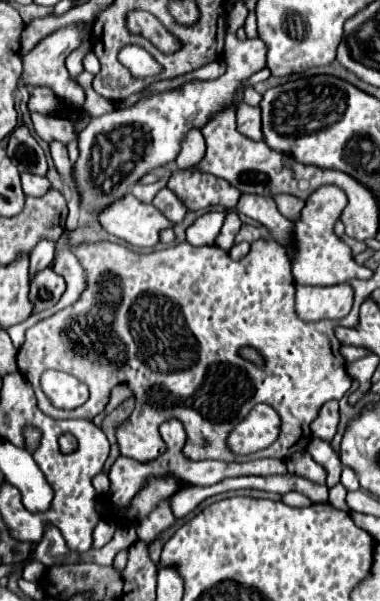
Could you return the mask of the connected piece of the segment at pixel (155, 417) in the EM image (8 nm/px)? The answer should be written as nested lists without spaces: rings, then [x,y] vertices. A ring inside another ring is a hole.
[[[273,239],[255,241],[247,257],[241,261],[233,261],[229,253],[217,245],[193,247],[189,243],[179,243],[151,253],[135,253],[109,241],[77,245],[71,249],[87,273],[87,289],[75,305],[25,331],[25,343],[17,353],[17,365],[33,385],[39,409],[55,419],[93,419],[103,411],[103,403],[109,403],[111,389],[127,383],[135,393],[137,405],[133,415],[117,429],[123,457],[131,457],[139,463],[157,459],[166,450],[159,425],[177,417],[187,431],[183,453],[191,461],[253,461],[261,457],[287,459],[291,455],[291,447],[297,445],[299,449],[305,449],[311,439],[309,423],[317,417],[319,407],[331,399],[339,401],[349,391],[353,379],[345,371],[345,359],[339,353],[341,343],[333,335],[337,321],[323,319],[307,323],[297,317],[291,263],[285,249]],[[241,347],[253,347],[259,351],[263,365],[253,365],[243,359],[239,353]],[[47,369],[79,377],[79,381],[83,381],[91,391],[89,401],[73,411],[53,407],[39,385],[41,373]],[[257,403],[267,403],[279,413],[279,439],[263,451],[235,455],[227,447],[227,437],[235,429],[237,421],[243,421]]]

